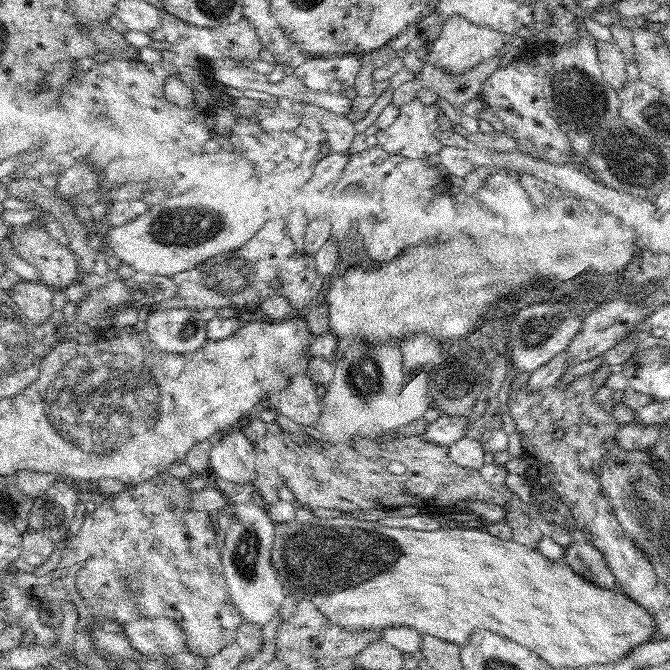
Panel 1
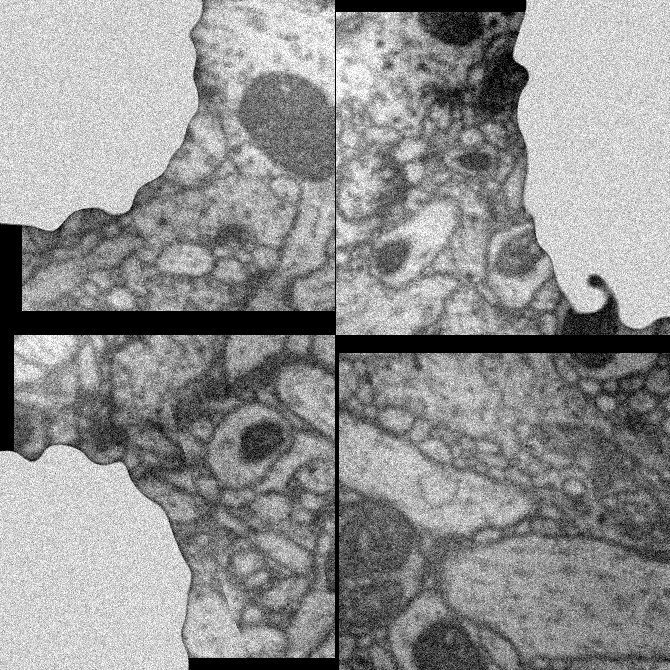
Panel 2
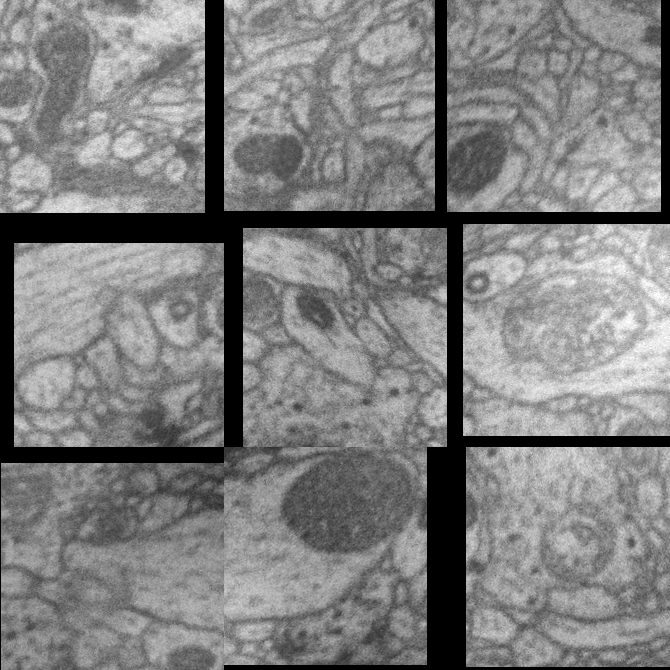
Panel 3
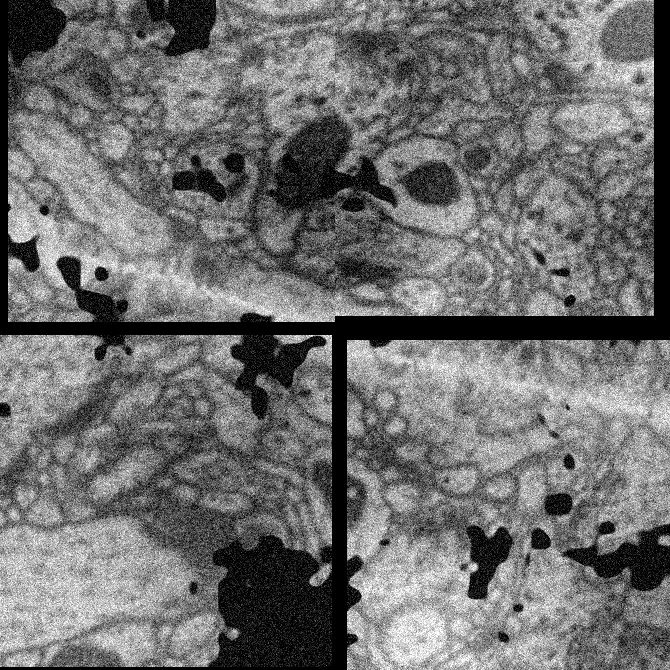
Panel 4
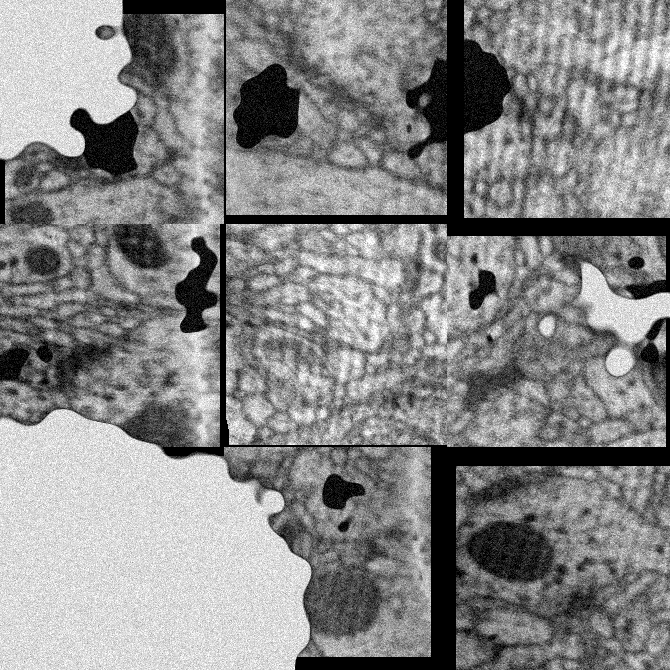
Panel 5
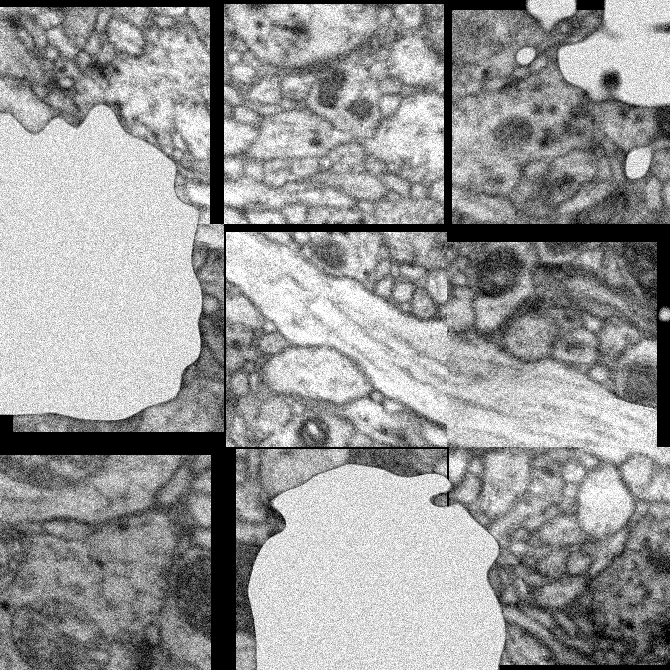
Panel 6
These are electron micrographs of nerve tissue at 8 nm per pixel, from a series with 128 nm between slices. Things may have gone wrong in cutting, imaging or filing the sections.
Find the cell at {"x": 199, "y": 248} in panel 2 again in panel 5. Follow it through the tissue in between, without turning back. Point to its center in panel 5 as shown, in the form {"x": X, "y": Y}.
{"x": 12, "y": 179}

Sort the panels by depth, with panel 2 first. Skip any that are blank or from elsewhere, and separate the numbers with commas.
2, 4, 5, 1, 3, 6

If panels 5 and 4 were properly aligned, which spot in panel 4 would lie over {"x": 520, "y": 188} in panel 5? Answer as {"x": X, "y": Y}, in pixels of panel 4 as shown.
{"x": 579, "y": 576}

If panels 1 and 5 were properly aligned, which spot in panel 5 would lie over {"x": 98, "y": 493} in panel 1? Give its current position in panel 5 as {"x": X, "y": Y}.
{"x": 617, "y": 103}

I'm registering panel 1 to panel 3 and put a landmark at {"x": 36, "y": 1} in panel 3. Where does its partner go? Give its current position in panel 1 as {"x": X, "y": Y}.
{"x": 594, "y": 56}

